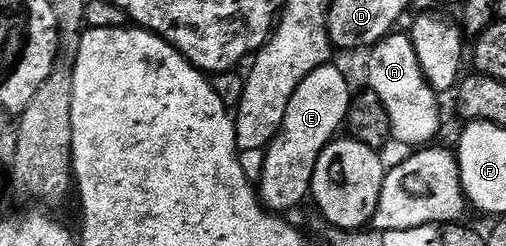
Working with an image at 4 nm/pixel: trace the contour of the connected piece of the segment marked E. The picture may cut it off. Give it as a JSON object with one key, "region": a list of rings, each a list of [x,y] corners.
{"region":[[[332,66],[314,69],[294,89],[280,131],[263,152],[264,168],[260,171],[260,183],[258,179],[258,194],[260,202],[273,213],[288,213],[284,211],[294,210],[304,198],[309,198],[318,157],[337,138],[336,130],[345,126],[354,91],[348,88],[347,77]]]}

